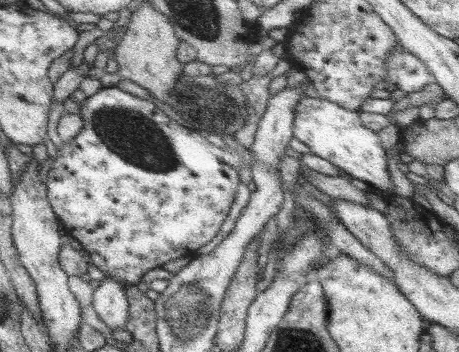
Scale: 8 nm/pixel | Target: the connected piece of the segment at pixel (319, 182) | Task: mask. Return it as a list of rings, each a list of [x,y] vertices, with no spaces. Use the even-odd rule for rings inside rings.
[[[305,169],[302,176],[313,186],[320,189],[323,194],[333,199],[348,200],[362,205],[369,205],[365,191],[357,189],[350,178],[340,174],[339,176],[327,176],[311,169]]]

